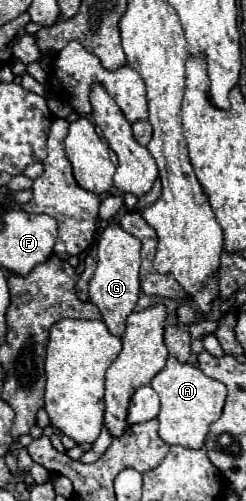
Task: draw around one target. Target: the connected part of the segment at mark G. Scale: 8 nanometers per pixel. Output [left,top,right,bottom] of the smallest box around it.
[89,223,141,337]

